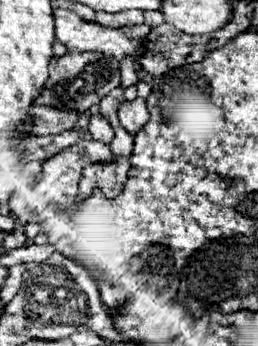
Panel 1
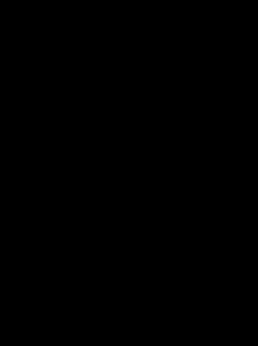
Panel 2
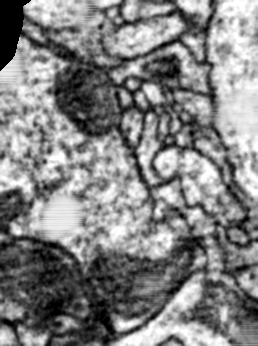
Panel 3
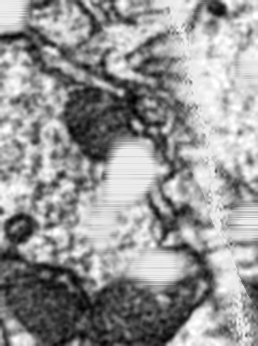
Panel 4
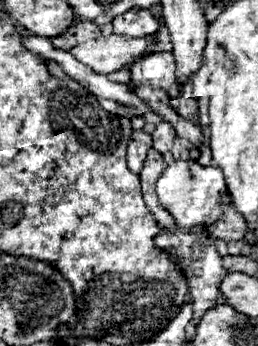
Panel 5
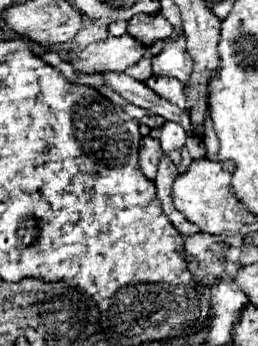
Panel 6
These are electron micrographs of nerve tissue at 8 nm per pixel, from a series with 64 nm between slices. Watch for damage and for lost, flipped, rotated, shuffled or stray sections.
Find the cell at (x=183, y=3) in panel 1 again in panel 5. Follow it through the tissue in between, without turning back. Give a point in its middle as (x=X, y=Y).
(x=41, y=11)

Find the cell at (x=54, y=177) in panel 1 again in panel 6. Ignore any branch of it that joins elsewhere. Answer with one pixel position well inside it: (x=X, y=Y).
(x=204, y=195)

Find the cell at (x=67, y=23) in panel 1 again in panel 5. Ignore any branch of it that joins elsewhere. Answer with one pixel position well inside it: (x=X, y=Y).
(x=106, y=54)

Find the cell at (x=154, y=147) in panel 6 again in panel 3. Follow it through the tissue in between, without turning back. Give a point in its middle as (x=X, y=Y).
(x=133, y=120)

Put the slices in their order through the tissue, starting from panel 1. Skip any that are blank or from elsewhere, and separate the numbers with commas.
1, 3, 4, 5, 6

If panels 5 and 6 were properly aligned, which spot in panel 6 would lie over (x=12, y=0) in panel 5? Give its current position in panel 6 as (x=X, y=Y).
(x=21, y=10)

